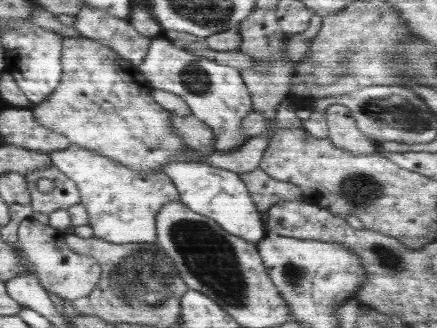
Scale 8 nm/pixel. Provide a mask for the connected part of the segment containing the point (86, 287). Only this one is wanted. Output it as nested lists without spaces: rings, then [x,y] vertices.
[[[33,218],[22,220],[18,226],[20,249],[27,255],[29,265],[39,277],[41,286],[47,293],[61,299],[75,300],[89,297],[101,278],[100,264],[87,254],[77,254],[67,246],[64,231],[56,230],[49,224],[37,222]]]

